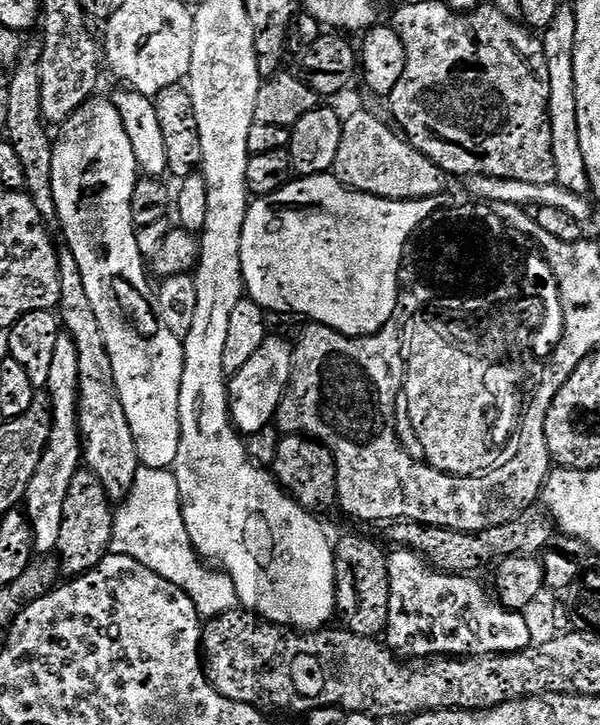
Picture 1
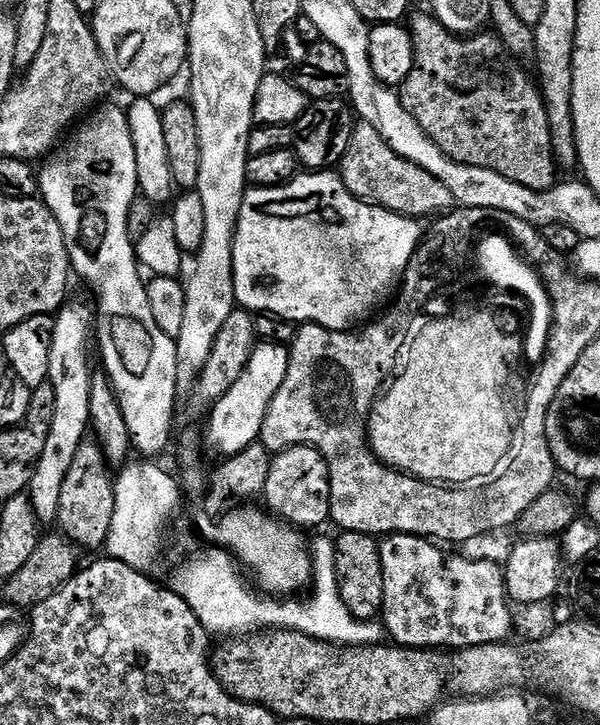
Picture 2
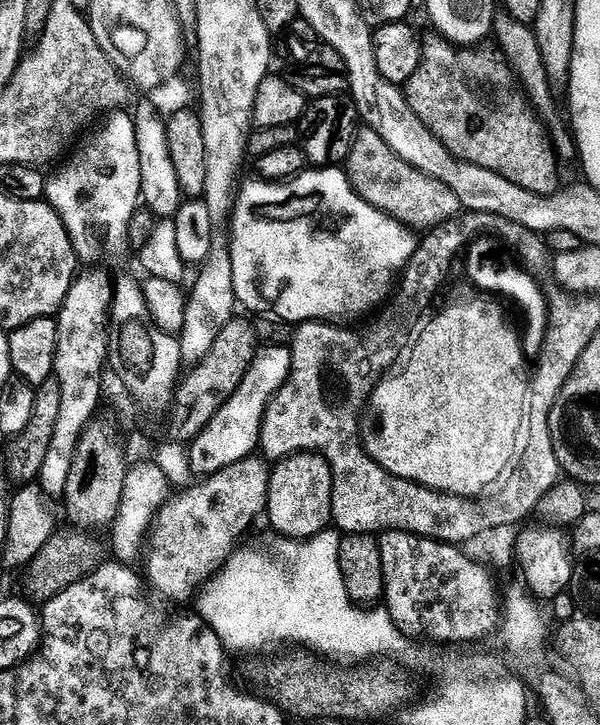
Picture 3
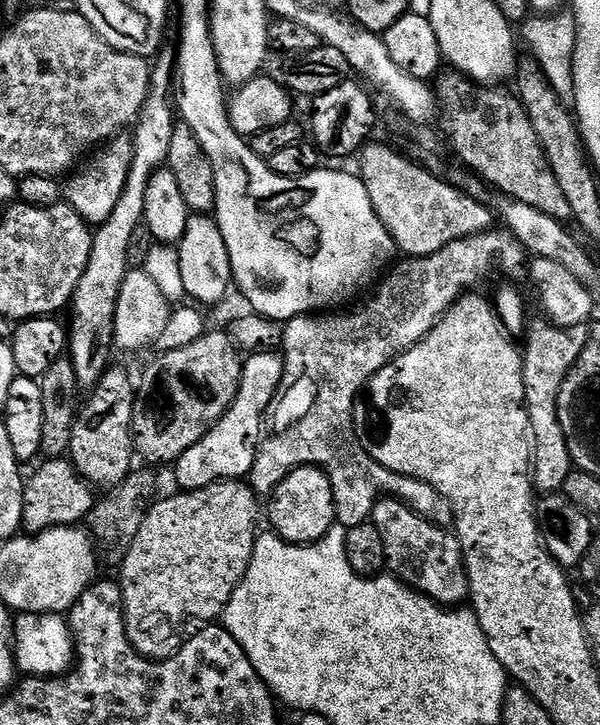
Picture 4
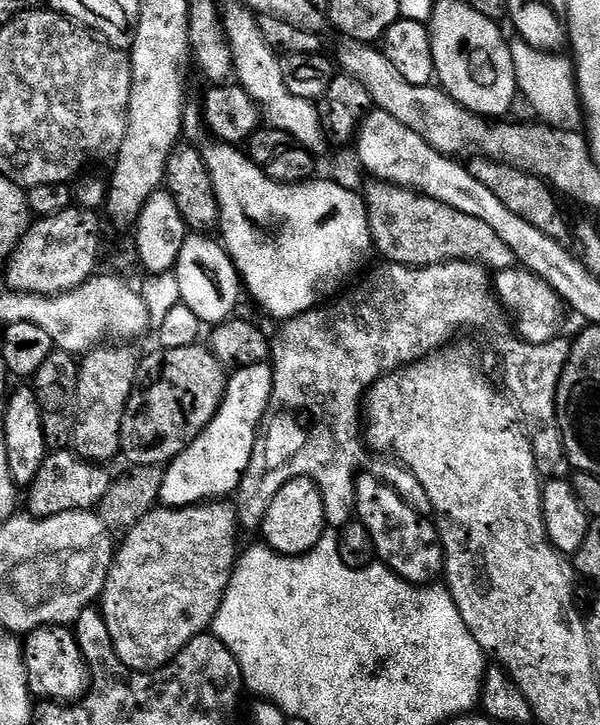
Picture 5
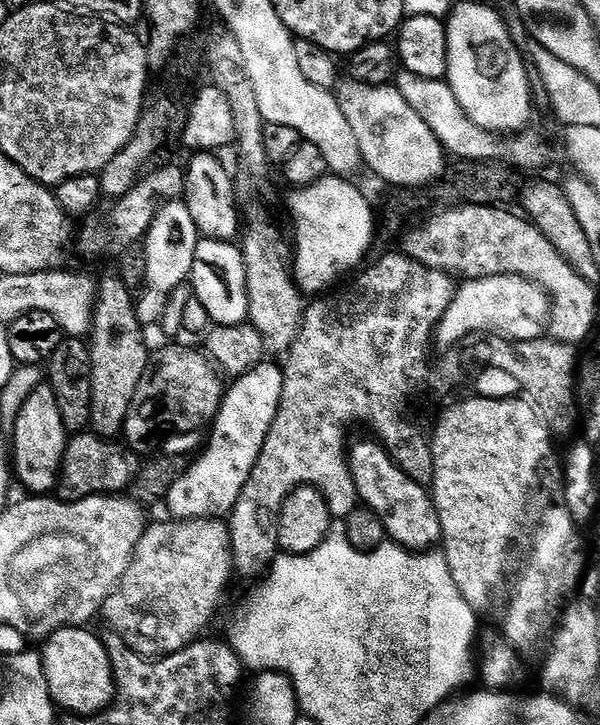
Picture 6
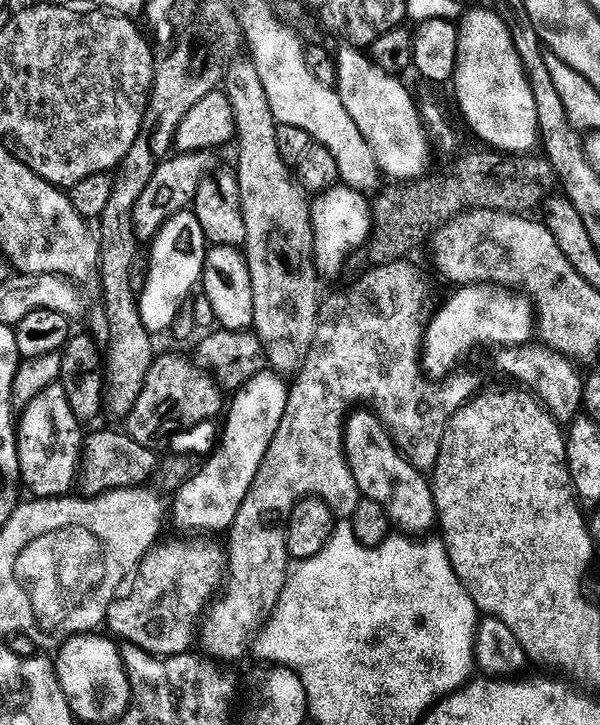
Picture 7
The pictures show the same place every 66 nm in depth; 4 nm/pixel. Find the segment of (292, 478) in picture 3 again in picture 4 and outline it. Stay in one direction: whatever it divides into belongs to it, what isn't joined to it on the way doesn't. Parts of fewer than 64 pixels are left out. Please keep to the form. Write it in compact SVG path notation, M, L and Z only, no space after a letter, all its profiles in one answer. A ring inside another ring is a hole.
M302 466L296 468L277 485L272 493L274 502L270 506L271 529L283 537L289 544L313 544L319 541L336 524L333 488L330 478L324 468L317 466Z

